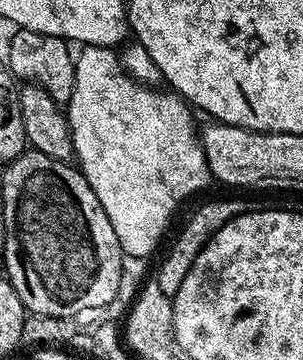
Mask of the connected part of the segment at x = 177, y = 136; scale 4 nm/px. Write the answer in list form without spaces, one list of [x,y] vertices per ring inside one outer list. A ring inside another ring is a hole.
[[[83,46],[80,51],[75,58],[73,96],[65,106],[77,166],[87,177],[101,208],[105,208],[105,216],[109,216],[109,224],[113,224],[113,232],[117,232],[124,255],[128,259],[143,258],[153,253],[155,245],[162,240],[163,229],[179,201],[212,181],[203,143],[192,118],[192,107],[178,94],[166,89],[150,90],[134,82],[129,75],[123,74],[123,66],[114,49]]]

